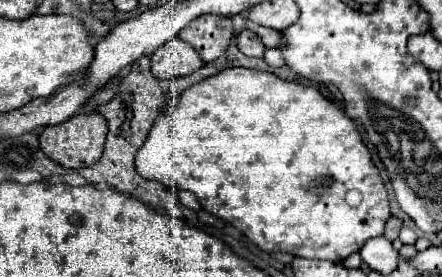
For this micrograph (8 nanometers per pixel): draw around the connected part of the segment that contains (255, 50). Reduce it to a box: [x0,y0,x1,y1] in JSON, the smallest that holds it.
[236,29,264,57]

